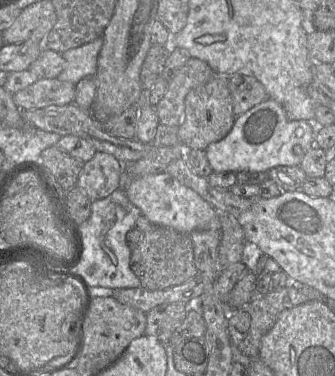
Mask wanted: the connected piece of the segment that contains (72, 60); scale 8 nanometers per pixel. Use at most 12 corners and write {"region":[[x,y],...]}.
{"region":[[103,37],[61,53],[57,78],[76,85],[94,76]]}

